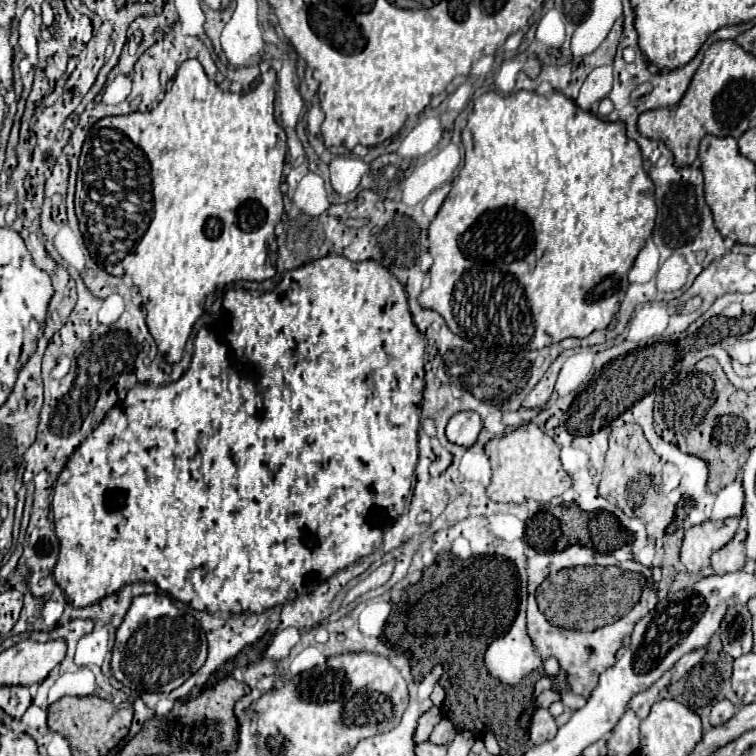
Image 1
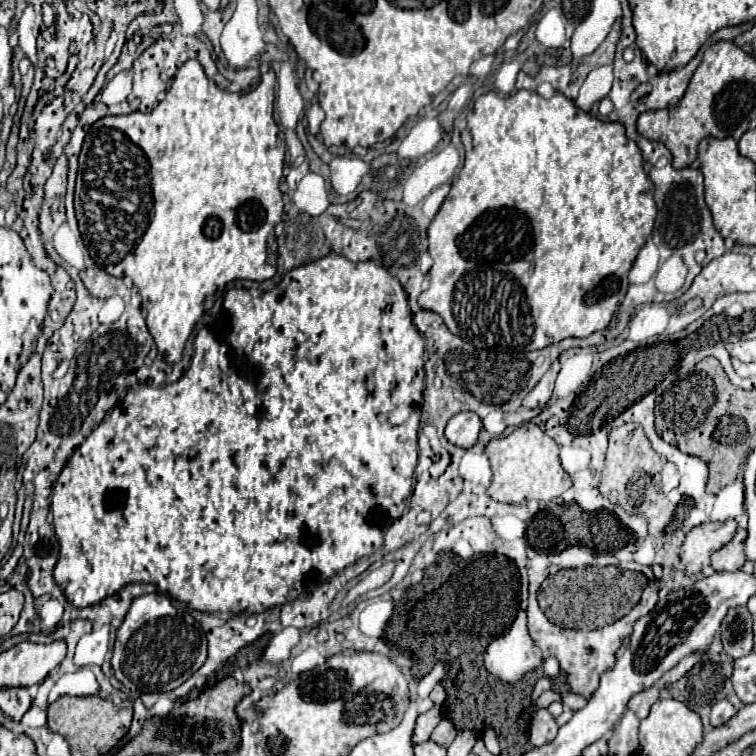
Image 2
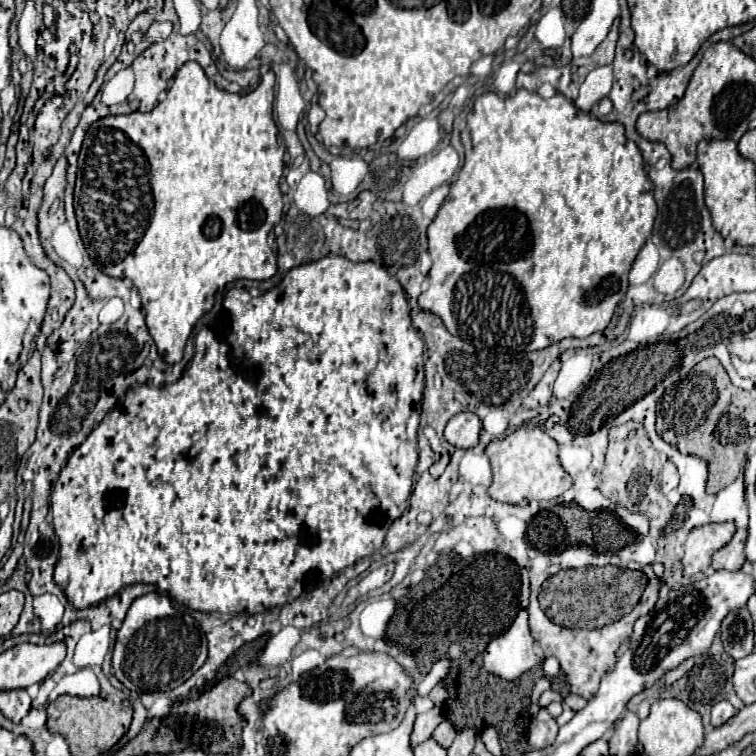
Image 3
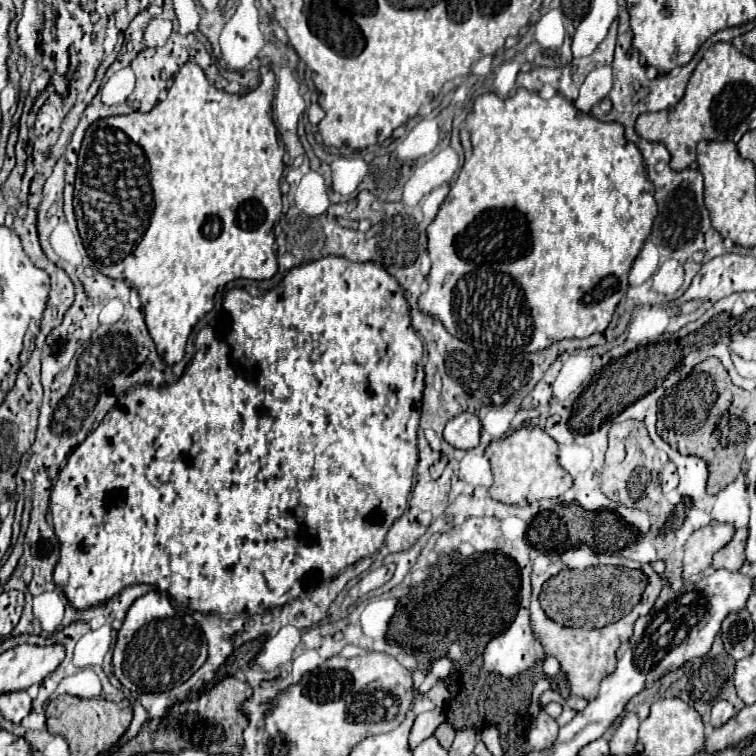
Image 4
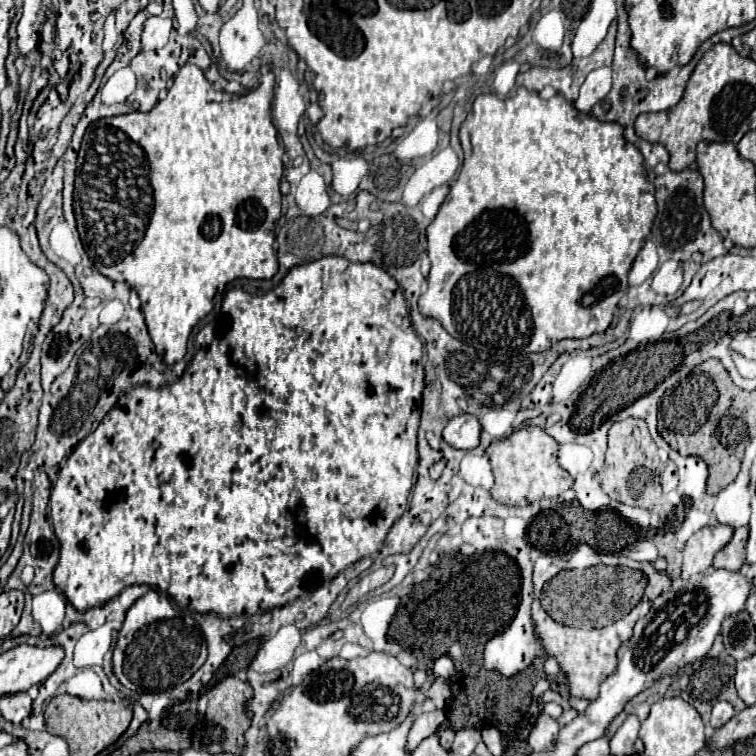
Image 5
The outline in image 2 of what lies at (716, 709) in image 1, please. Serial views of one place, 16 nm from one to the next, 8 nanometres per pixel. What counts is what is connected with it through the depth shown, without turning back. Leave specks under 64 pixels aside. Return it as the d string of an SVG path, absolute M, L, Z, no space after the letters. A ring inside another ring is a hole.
M720 700L712 706L712 714L710 714L710 724L712 726L722 726L724 722L728 722L732 716L736 714L736 708L728 702L728 700Z

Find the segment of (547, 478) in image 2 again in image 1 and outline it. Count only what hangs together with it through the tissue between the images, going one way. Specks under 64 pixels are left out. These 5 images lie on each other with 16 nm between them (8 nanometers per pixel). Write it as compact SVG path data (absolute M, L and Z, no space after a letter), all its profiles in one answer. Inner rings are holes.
M532 422L522 424L520 428L504 434L502 438L492 438L490 442L486 442L484 450L492 466L492 480L486 488L486 494L494 502L548 502L554 496L562 496L564 490L568 490L572 484L570 476L564 472L560 464L558 444Z

